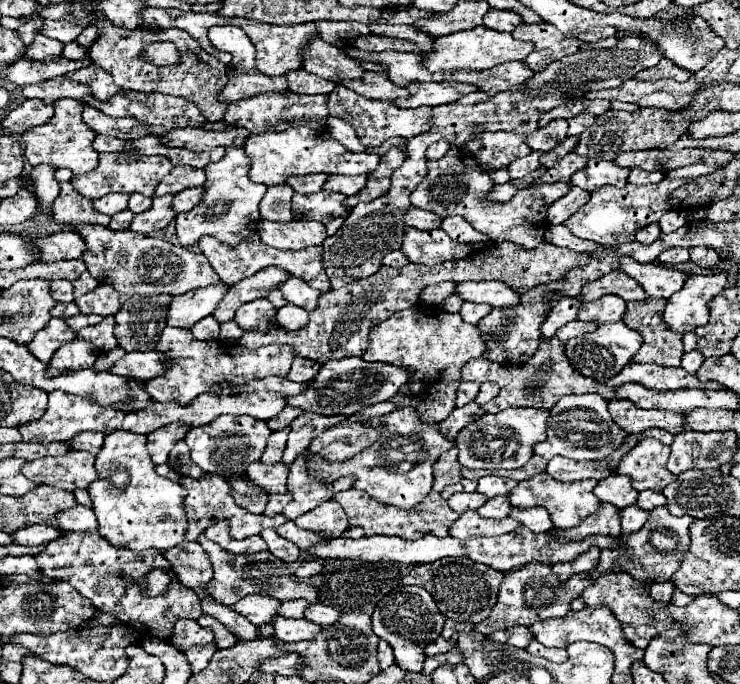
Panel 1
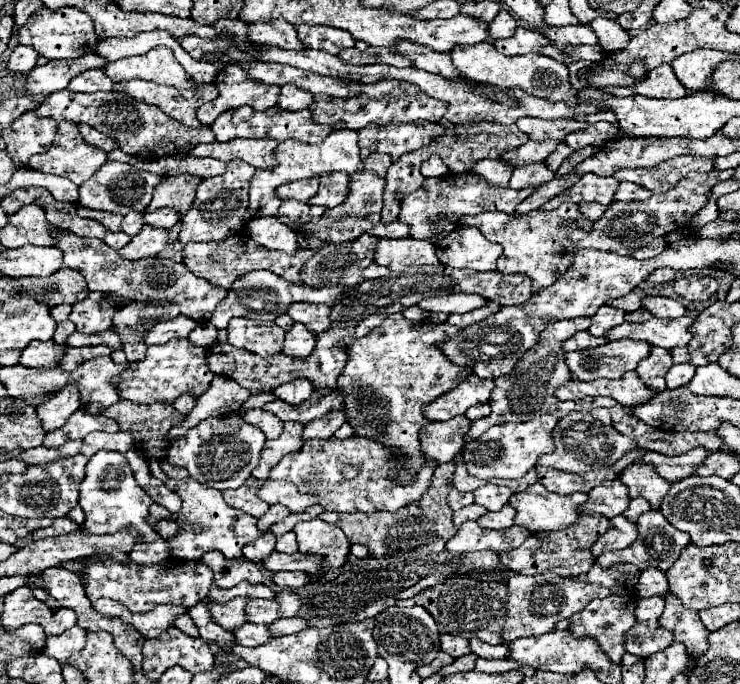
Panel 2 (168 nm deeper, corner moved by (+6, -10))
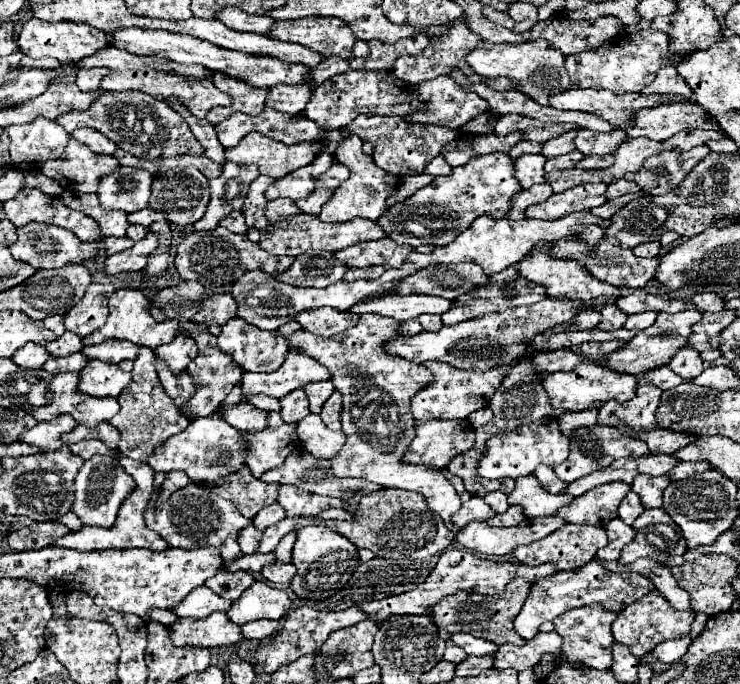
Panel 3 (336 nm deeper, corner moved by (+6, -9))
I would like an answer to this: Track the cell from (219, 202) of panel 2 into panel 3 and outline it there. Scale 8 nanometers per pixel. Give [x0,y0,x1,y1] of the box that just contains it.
[193,163,259,231]

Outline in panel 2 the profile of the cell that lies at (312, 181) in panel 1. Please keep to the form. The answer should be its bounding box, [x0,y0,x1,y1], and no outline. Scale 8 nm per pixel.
[275,178,319,202]

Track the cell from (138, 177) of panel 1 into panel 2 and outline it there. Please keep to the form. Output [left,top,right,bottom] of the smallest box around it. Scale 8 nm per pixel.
[79,162,161,214]

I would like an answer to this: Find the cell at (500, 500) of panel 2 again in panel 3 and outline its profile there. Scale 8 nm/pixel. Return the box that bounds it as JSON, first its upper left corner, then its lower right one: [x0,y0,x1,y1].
[485,491,509,513]

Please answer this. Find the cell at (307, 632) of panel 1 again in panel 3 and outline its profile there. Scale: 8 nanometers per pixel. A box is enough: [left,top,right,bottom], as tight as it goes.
[171,613,243,647]

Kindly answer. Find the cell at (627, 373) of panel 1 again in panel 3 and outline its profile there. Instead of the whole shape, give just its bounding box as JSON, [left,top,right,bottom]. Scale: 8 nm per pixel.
[543,363,635,411]

